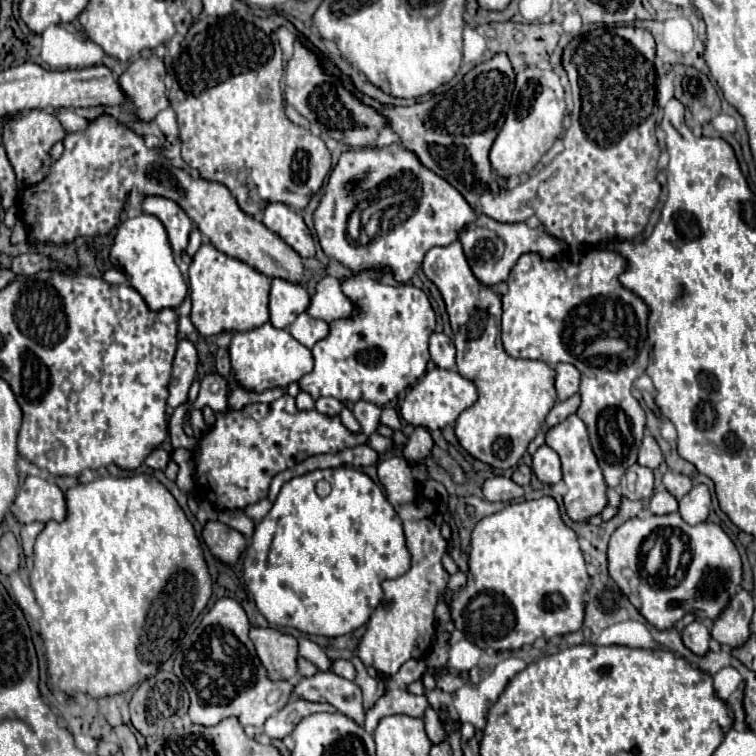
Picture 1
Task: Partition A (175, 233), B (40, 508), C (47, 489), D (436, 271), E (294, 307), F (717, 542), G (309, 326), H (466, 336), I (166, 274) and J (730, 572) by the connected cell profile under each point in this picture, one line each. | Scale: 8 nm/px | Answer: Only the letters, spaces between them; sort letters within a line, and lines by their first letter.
A
B C
D H
E
F J
G
I

